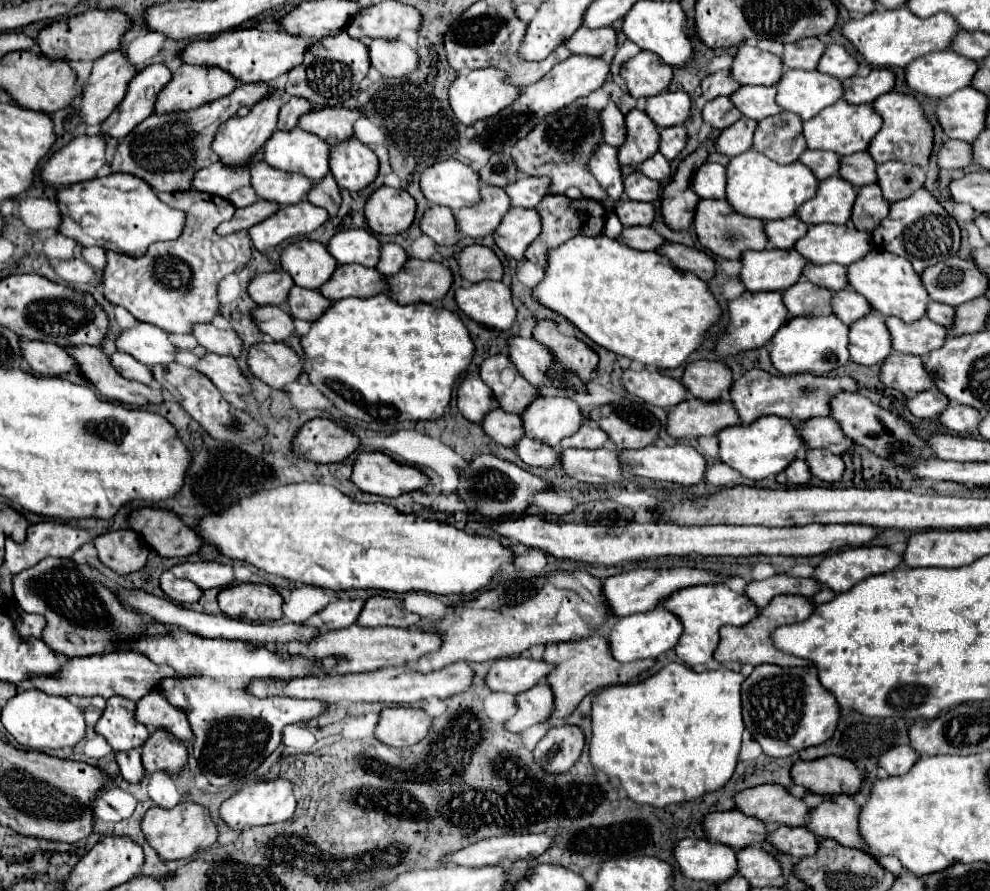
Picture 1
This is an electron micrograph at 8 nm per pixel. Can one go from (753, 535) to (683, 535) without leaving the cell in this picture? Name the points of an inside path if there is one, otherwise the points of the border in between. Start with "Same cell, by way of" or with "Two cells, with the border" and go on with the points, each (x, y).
Same cell, by way of (718, 534)

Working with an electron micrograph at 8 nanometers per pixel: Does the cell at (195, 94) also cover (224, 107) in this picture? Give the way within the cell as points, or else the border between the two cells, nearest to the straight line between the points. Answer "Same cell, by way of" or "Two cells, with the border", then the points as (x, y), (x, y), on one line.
Two cells, with the border (162, 115), (194, 110), (199, 106), (203, 106), (203, 104), (207, 104), (207, 102), (213, 102), (213, 100), (230, 94), (238, 86), (238, 83)

